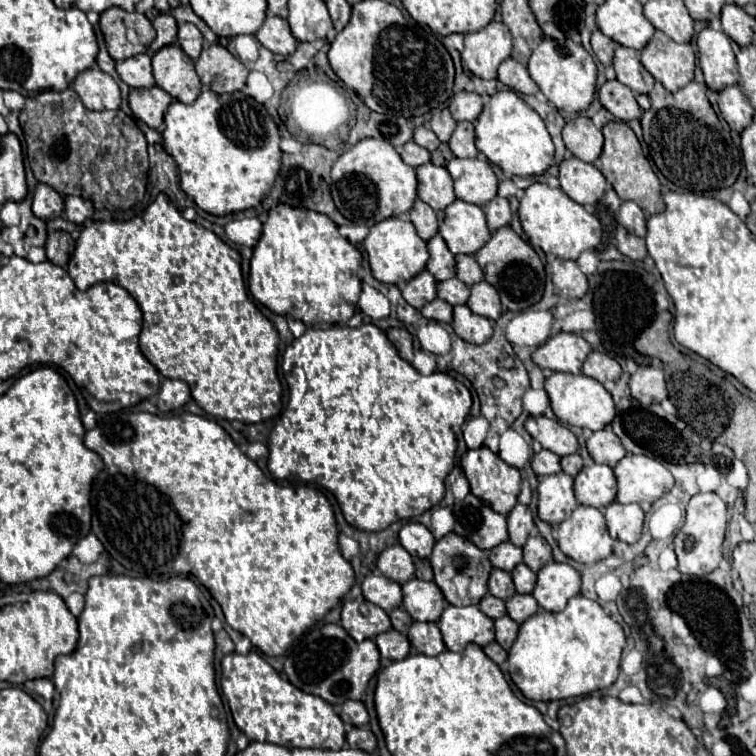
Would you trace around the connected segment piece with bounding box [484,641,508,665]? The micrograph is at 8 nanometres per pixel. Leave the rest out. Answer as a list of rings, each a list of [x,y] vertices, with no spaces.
[[[496,641],[490,643],[490,645],[486,645],[486,647],[484,647],[484,653],[486,653],[496,665],[502,665],[502,663],[506,661],[506,655],[508,655]]]

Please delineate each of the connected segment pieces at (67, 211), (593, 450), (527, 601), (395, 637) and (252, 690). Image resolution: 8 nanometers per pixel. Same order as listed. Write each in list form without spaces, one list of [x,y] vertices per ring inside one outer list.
[[[66,197],[66,201],[64,201],[64,217],[68,221],[82,225],[92,217],[92,213],[94,213],[94,207],[86,199],[82,199],[82,197]]]
[[[610,427],[592,433],[592,437],[586,441],[586,447],[596,463],[604,463],[610,467],[614,467],[626,455],[626,449]]]
[[[514,595],[512,599],[506,601],[506,611],[516,623],[524,623],[530,615],[538,611],[538,603],[534,601],[532,595]]]
[[[396,629],[380,633],[376,637],[376,645],[380,649],[380,655],[384,659],[390,659],[390,661],[404,659],[410,653],[410,641],[408,641],[408,637],[402,635],[402,633],[398,633]]]
[[[230,653],[222,659],[222,693],[228,699],[230,713],[238,729],[250,741],[268,741],[282,747],[318,747],[342,749],[346,731],[342,719],[322,697],[308,695],[282,679],[258,653]]]

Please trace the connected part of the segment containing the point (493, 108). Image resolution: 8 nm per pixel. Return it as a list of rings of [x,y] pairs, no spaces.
[[[514,91],[494,93],[474,125],[476,149],[482,151],[488,157],[488,161],[498,165],[504,173],[528,177],[540,175],[552,165],[554,145],[546,131],[546,125],[540,119],[540,115],[518,97],[518,93]]]

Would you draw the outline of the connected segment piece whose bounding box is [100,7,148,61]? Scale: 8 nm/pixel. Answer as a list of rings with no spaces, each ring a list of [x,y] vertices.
[[[110,7],[100,15],[100,29],[102,29],[104,41],[106,41],[108,53],[114,61],[128,59],[128,57],[144,53],[148,49],[148,47],[142,47],[142,45],[128,43],[124,17],[126,17],[126,11],[118,9],[118,7]]]

